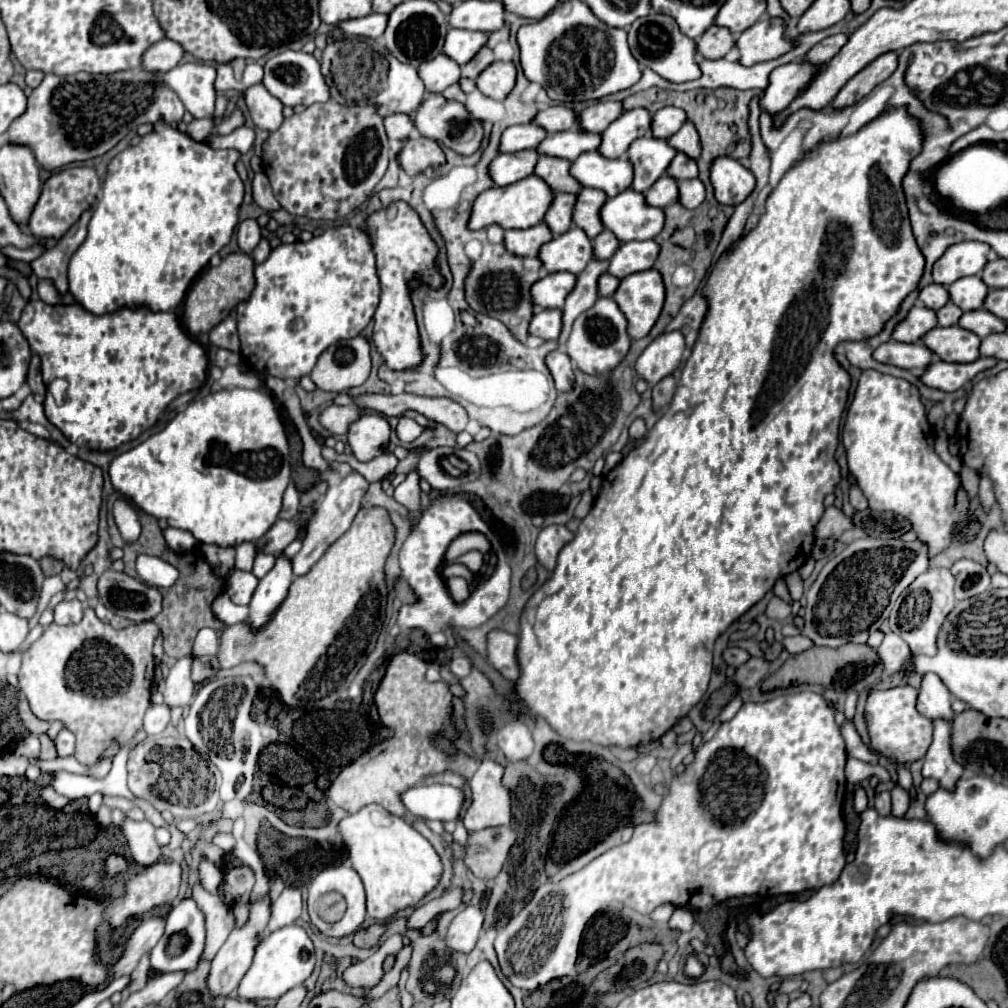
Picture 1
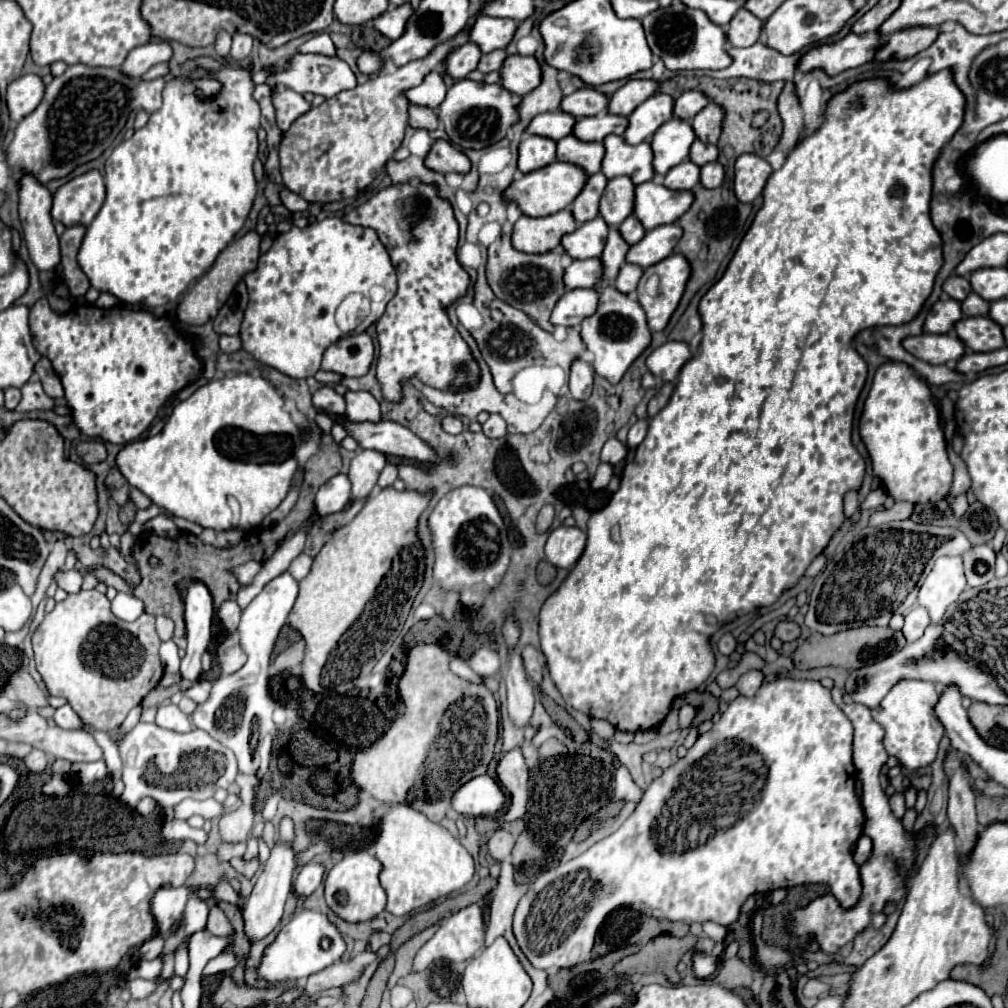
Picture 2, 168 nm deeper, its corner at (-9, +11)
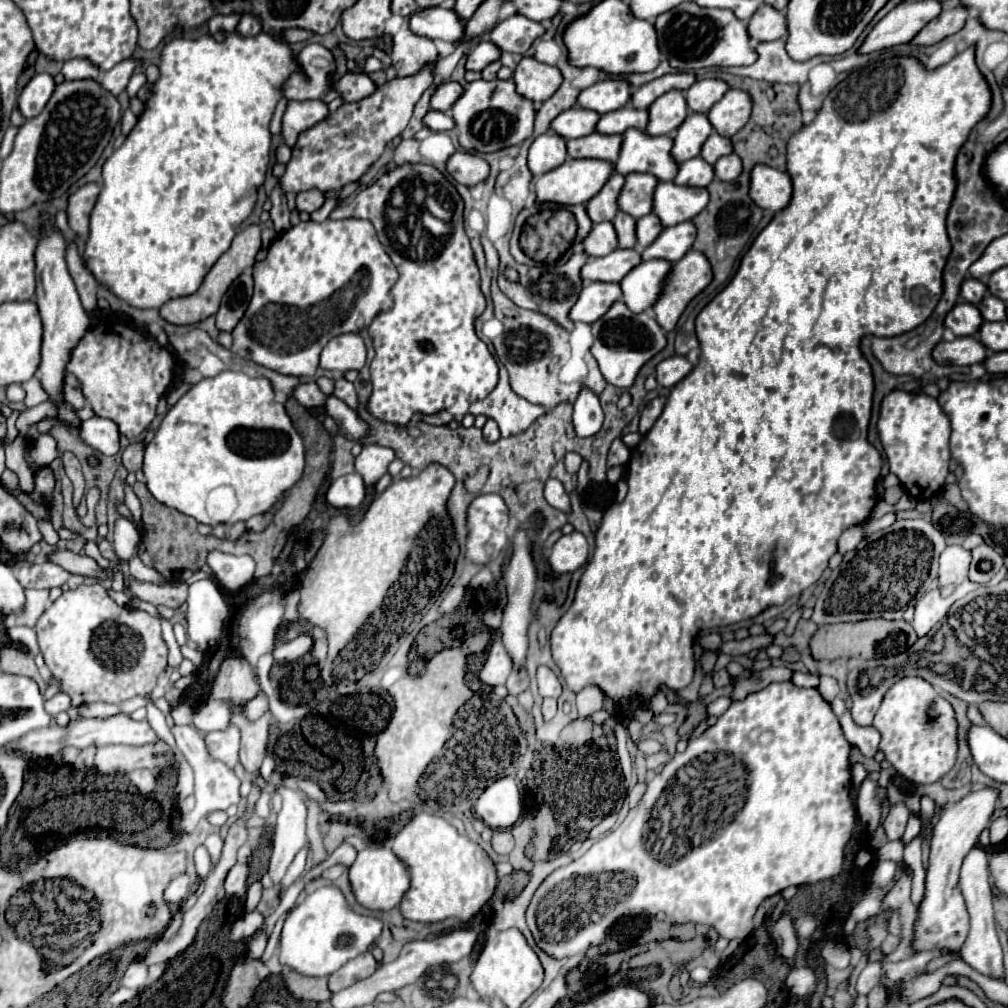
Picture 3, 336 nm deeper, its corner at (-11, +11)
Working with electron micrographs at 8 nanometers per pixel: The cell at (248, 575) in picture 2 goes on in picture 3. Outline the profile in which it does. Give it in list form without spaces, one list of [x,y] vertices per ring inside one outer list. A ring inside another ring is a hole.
[[[210,551],[206,565],[214,571],[220,587],[226,591],[240,591],[254,579],[254,559],[250,555]]]

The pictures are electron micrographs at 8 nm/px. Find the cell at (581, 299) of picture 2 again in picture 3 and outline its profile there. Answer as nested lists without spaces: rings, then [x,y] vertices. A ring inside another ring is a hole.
[[[590,281],[584,285],[576,305],[570,311],[572,321],[582,321],[582,323],[594,323],[616,303],[622,299],[622,291],[618,283],[600,283],[600,281]]]

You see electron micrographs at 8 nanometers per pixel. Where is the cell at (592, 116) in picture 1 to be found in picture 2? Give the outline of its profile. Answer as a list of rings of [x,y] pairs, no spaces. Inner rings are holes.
[[[628,81],[610,97],[608,113],[624,117],[630,115],[642,101],[646,101],[656,91],[656,87],[656,81]]]

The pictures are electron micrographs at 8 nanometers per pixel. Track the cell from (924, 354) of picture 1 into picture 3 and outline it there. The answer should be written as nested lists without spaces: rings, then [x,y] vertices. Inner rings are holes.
[[[956,337],[954,341],[940,341],[932,353],[934,361],[940,365],[974,365],[984,363],[988,349],[978,337]]]

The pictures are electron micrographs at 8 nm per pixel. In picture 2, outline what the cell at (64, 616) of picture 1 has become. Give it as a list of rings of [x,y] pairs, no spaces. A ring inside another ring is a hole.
[[[72,569],[72,571],[58,571],[56,579],[58,579],[60,589],[64,589],[66,593],[82,591],[82,575],[76,569]]]

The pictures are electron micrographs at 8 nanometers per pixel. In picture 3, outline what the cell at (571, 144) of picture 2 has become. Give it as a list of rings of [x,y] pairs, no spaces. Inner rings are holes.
[[[602,133],[570,139],[568,155],[574,159],[604,159],[616,163],[620,155],[620,139],[622,135],[602,135]]]

